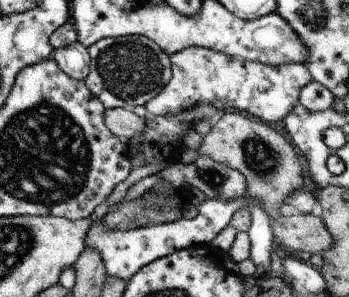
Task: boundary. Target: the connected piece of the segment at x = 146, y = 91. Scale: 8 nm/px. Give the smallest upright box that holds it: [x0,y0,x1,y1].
[85,35,171,111]

